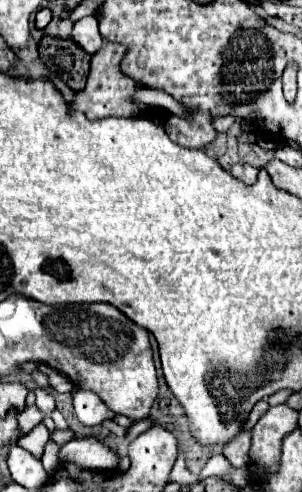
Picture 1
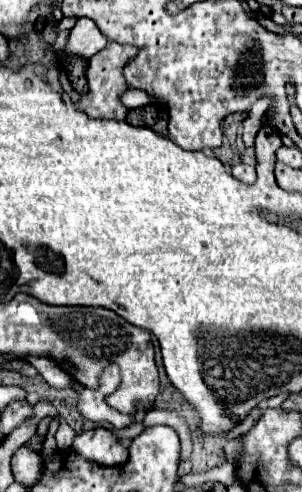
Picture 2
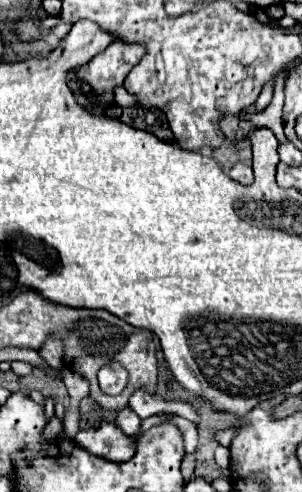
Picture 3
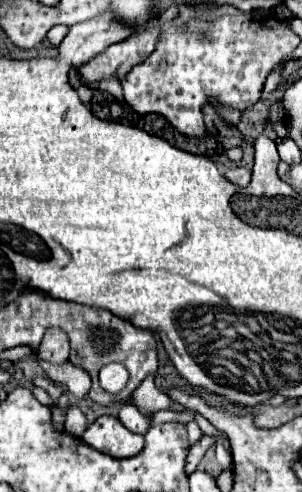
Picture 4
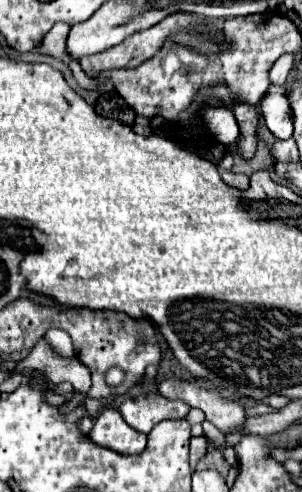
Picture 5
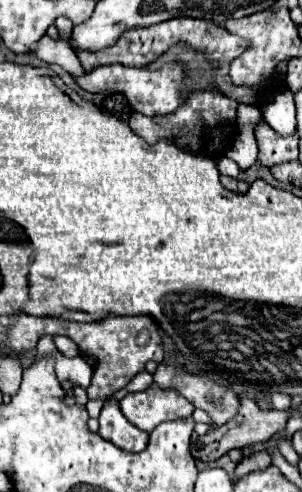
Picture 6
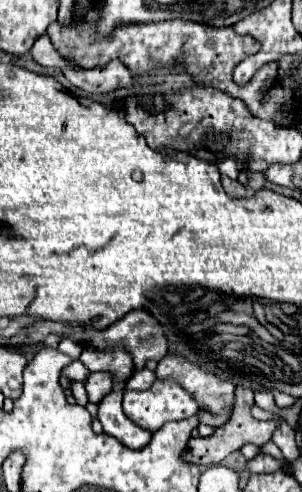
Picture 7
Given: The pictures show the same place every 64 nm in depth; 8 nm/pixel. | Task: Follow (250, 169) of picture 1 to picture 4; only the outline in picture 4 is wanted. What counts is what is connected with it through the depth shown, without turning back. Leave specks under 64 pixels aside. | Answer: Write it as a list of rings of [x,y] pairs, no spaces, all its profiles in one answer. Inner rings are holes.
[[[230,168],[230,170],[226,170],[226,180],[230,180],[232,184],[236,184],[236,186],[248,186],[250,184],[250,170],[246,170],[246,168]]]

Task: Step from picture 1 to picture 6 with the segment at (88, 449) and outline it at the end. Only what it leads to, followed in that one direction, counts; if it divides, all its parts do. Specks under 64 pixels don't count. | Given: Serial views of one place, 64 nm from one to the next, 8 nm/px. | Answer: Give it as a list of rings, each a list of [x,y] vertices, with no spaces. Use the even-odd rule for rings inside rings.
[[[110,398],[104,402],[102,412],[100,412],[100,436],[114,442],[118,448],[128,450],[128,452],[140,452],[148,444],[148,434],[144,430],[136,428],[126,420],[126,416],[120,410],[120,402]]]

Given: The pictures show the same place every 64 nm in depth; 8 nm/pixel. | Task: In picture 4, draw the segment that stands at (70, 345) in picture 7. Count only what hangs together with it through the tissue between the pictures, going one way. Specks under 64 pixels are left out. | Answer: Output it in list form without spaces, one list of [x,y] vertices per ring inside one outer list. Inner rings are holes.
[[[50,328],[44,334],[44,340],[40,344],[40,356],[52,364],[63,364],[66,362],[68,356],[70,356],[68,334],[58,330],[58,328]]]

